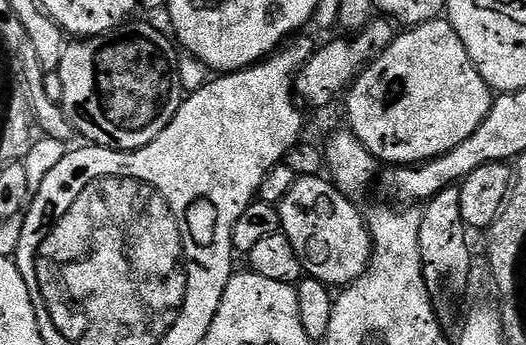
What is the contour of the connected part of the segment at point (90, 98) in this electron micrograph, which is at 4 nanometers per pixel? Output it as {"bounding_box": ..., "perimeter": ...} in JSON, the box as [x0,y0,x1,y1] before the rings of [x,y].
{"bounding_box":[56,24,183,152],"perimeter":[[[137,24],[134,28],[129,27],[122,26],[112,32],[104,32],[102,36],[86,36],[66,43],[63,62],[56,71],[63,82],[63,98],[60,105],[63,111],[65,111],[65,117],[69,119],[69,125],[73,127],[74,133],[78,137],[86,136],[89,139],[86,141],[90,145],[98,148],[110,148],[116,152],[134,152],[143,146],[147,146],[147,142],[155,142],[155,138],[159,138],[159,134],[163,134],[163,130],[167,130],[167,126],[175,118],[175,114],[179,110],[183,99],[181,83],[179,82],[179,70],[177,69],[177,61],[179,59],[178,45],[168,35],[165,37],[159,29],[152,28],[149,24]]]}

